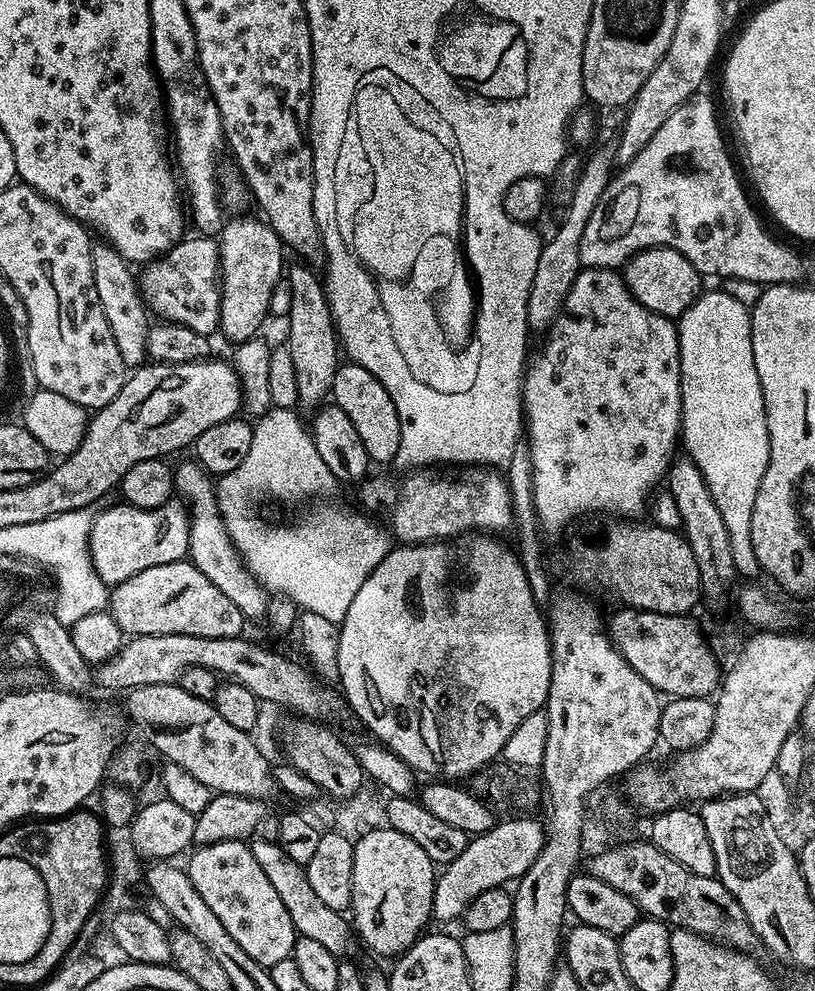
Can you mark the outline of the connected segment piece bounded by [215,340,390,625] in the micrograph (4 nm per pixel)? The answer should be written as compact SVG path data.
M241 340L235 345L236 353L230 356L230 363L240 377L242 385L242 404L249 417L266 412L255 421L252 427L249 453L245 461L235 470L228 471L215 483L216 500L220 513L226 524L227 532L233 541L244 565L253 578L268 594L288 595L297 609L310 611L326 618L334 624L341 624L346 618L346 610L358 594L358 586L366 582L366 578L386 558L390 550L390 532L387 527L379 528L363 511L351 512L348 508L335 508L328 504L325 508L316 508L305 514L301 520L288 524L285 528L272 526L258 516L260 500L284 500L296 502L322 494L329 495L333 487L328 485L329 466L323 461L318 448L314 446L311 433L303 426L293 408L272 407L270 386L268 385L268 353L269 349L252 348L252 340Z

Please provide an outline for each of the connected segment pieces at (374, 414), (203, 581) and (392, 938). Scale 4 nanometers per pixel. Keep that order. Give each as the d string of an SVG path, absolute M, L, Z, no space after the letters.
M344 362L336 369L330 396L338 407L346 410L350 422L354 422L354 430L358 430L358 438L362 438L362 446L366 446L369 461L391 465L400 449L400 419L382 382L378 382L370 370Z
M188 558L142 570L115 585L110 592L110 611L120 629L129 637L142 634L190 634L198 638L230 638L241 635L246 625L245 616L234 606L234 602L226 598L218 586L214 586Z
M381 826L368 832L361 840L353 843L354 872L352 874L352 903L350 905L350 924L360 935L360 940L372 952L380 956L399 957L401 952L414 943L425 931L428 920L433 919L432 899L436 889L438 875L437 865L418 846L418 842L410 842L406 834L398 834L398 830Z

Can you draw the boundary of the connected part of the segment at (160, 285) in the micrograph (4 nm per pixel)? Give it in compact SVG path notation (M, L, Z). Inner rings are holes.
M192 234L179 240L169 252L143 265L138 285L145 305L161 321L184 324L211 337L220 325L220 246L211 235Z

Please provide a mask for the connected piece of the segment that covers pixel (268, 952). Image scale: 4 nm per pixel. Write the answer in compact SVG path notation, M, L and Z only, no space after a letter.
M222 840L201 844L195 851L186 863L190 882L202 894L202 902L214 910L218 922L226 926L230 938L266 969L272 968L274 962L289 959L296 945L296 927L286 914L286 906L282 906L282 898L278 898L262 866L258 866L251 847L242 840Z

